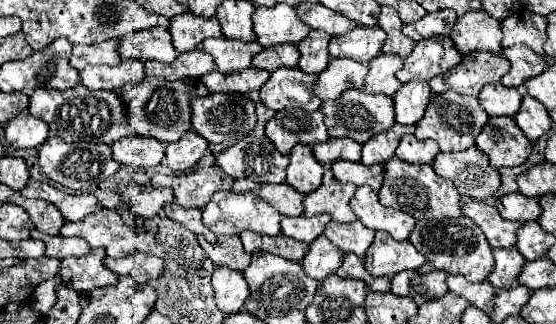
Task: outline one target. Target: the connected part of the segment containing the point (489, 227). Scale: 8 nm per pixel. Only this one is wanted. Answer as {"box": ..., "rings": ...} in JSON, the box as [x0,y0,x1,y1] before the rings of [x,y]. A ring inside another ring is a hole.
{"box":[461,201,521,247],"rings":[[[471,201],[461,207],[463,215],[469,217],[481,231],[485,233],[489,245],[495,247],[513,247],[515,245],[515,231],[521,223],[507,221],[499,215],[499,211],[483,201]]]}

